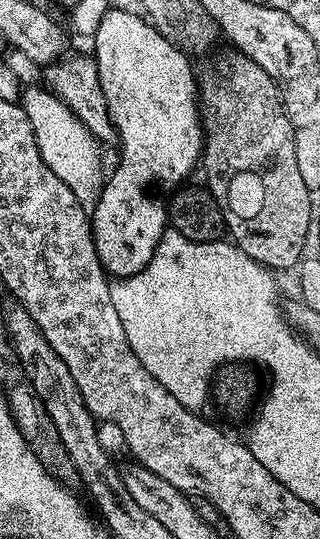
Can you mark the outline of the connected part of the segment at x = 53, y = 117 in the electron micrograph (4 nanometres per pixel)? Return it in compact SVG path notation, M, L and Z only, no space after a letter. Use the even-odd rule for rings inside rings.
M29 85L23 91L22 105L34 130L34 140L46 168L50 168L50 172L54 172L62 184L71 188L81 206L95 206L100 199L100 188L106 181L106 170L100 167L101 147L97 139L79 120L70 116L70 111L63 102L41 85Z

